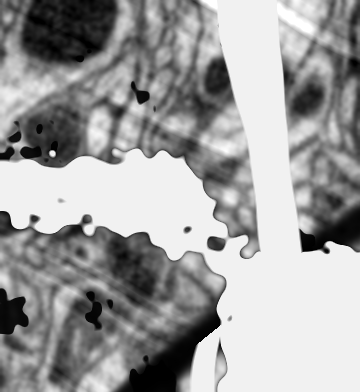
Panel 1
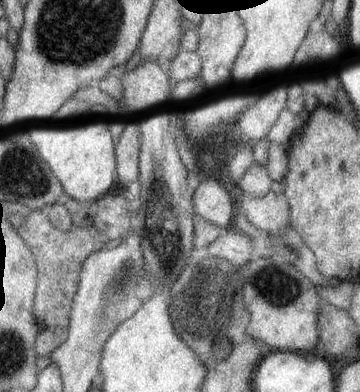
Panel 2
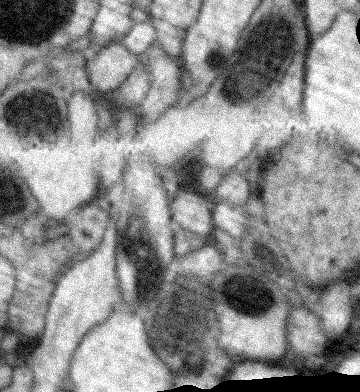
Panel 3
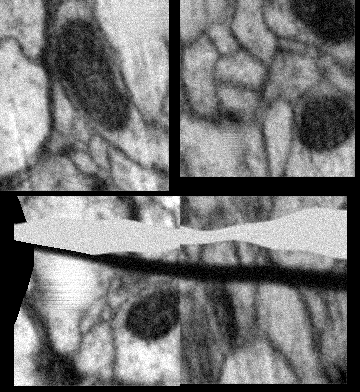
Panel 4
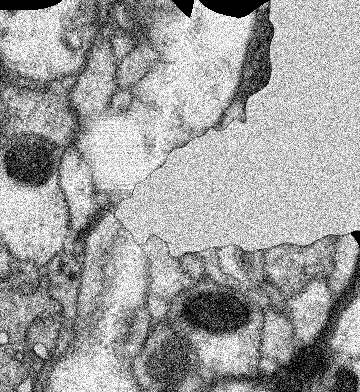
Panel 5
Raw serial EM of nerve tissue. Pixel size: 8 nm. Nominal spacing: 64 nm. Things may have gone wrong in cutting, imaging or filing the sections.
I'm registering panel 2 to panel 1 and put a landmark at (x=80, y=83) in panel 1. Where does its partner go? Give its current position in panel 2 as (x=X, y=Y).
(x=99, y=84)

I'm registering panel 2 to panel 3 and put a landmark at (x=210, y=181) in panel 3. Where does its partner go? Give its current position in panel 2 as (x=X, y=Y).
(x=231, y=168)

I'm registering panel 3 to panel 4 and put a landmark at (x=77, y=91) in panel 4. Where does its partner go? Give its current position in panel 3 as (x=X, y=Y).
(x=275, y=69)

